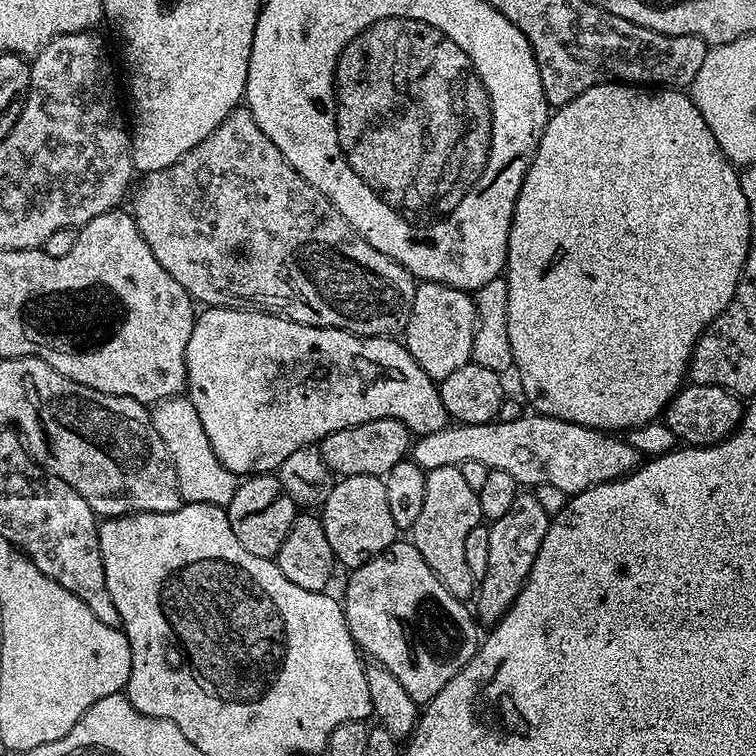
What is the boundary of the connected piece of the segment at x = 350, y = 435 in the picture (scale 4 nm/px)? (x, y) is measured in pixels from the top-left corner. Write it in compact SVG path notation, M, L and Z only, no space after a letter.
M378 418L374 422L362 422L346 430L334 430L318 447L328 469L337 477L378 476L385 477L388 471L409 455L414 443L413 433L394 418Z

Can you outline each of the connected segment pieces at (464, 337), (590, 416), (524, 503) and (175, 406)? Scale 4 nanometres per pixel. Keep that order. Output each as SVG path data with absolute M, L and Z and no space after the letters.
M420 282L416 285L414 306L408 325L402 333L402 343L408 353L437 382L450 378L454 370L472 360L472 347L478 327L477 301L471 295L445 284Z
M613 82L611 84L594 86L590 90L578 94L578 98L574 98L566 106L555 109L548 117L548 124L544 127L544 133L538 142L538 150L534 154L530 170L522 182L522 190L518 194L516 205L514 206L514 218L512 219L510 238L508 239L508 263L506 265L506 279L508 282L508 332L510 350L513 352L512 363L514 365L514 372L520 375L520 388L524 391L524 393L522 393L523 399L530 402L530 404L532 400L533 406L536 407L533 409L541 416L557 416L566 422L574 422L587 428L597 428L599 432L609 434L620 434L625 430L631 430L643 424L649 424L651 420L657 419L657 417L663 413L664 409L668 407L668 403L676 397L677 392L680 391L682 385L685 383L688 362L692 358L692 351L698 342L698 338L704 332L704 327L708 325L718 313L726 310L726 306L730 306L730 302L736 293L736 283L740 280L742 273L744 273L744 263L748 257L748 242L753 232L754 229L750 226L750 218L748 217L746 194L742 194L742 186L740 185L740 176L738 175L737 169L734 167L732 161L726 158L726 154L722 154L722 150L718 146L714 134L710 134L710 126L706 126L706 118L702 118L698 106L694 106L691 95L689 95L687 91L674 88L641 90L639 87L631 84Z
M528 490L516 495L514 506L510 506L502 518L491 521L486 574L478 581L478 591L474 596L474 612L481 625L497 624L518 598L534 566L534 558L538 558L538 546L542 546L542 538L546 538L549 523L549 512L542 510L542 502L538 502L536 495Z
M181 394L171 396L168 400L159 400L151 405L150 411L154 430L158 430L158 438L162 438L162 442L166 442L166 450L170 450L170 458L178 474L181 501L190 504L228 505L230 498L234 498L236 493L238 477L218 462L210 446L210 438L206 438L206 430L202 430L198 410L194 410L187 395Z

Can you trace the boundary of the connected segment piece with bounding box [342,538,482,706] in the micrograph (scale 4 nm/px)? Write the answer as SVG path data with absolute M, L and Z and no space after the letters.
M404 538L397 539L396 543L391 544L385 552L378 553L374 559L366 561L360 568L351 569L349 576L352 577L349 578L348 585L344 588L342 607L346 626L350 630L353 642L365 657L371 658L386 670L390 670L390 674L394 674L394 678L398 678L398 682L402 682L406 694L410 694L410 698L414 698L417 705L427 704L434 698L434 694L438 694L438 690L442 690L442 686L446 686L446 682L450 682L450 678L454 678L454 674L458 674L458 670L462 670L462 666L466 666L466 662L470 662L470 658L474 658L477 648L482 643L482 632L479 632L481 629L478 627L478 620L473 609L465 601L454 598L454 594L450 594L446 590L446 586L442 586L442 582L438 582L434 570L430 570L430 566L426 566L426 558L422 558L422 554L418 554L416 547Z

